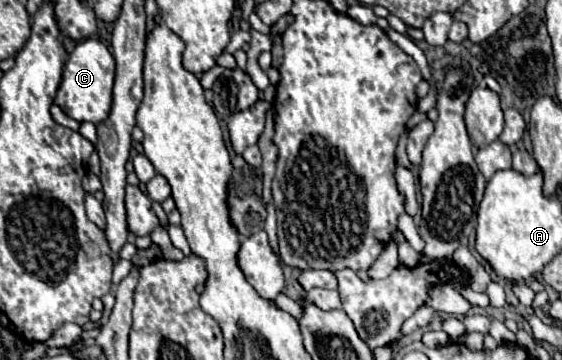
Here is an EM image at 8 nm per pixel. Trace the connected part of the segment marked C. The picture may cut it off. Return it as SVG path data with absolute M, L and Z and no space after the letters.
M98 39L78 41L64 65L62 81L60 81L58 93L54 97L54 103L68 117L72 117L76 121L90 121L96 125L96 123L104 121L110 113L112 83L114 83L114 57L108 53L108 47Z

